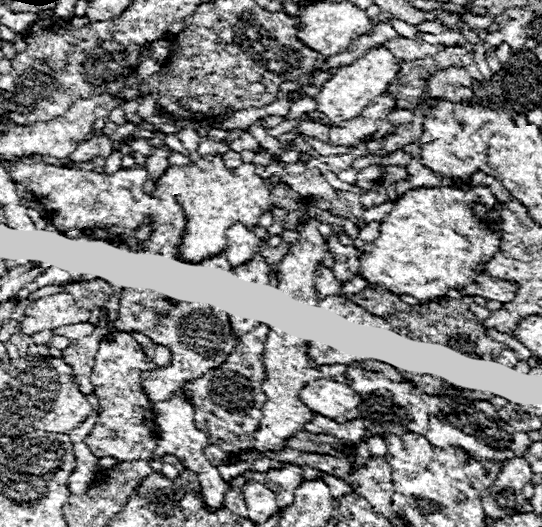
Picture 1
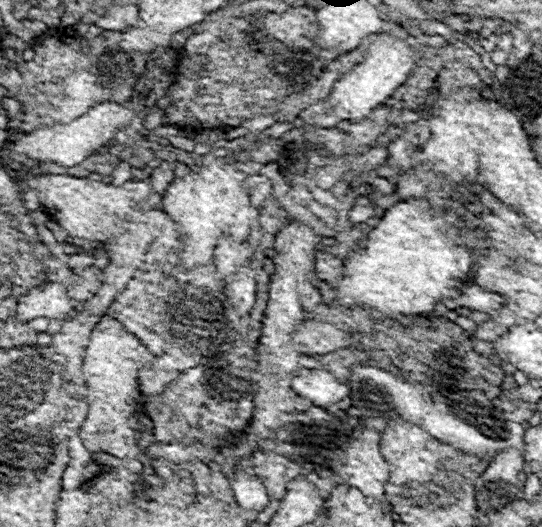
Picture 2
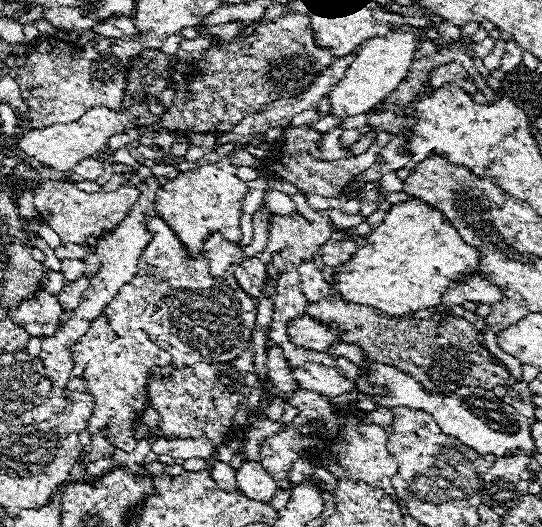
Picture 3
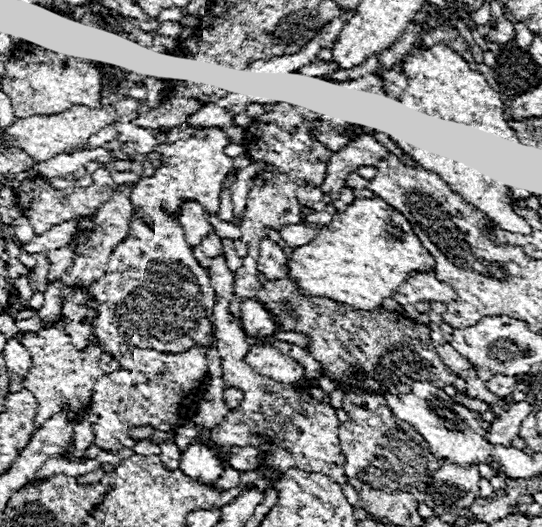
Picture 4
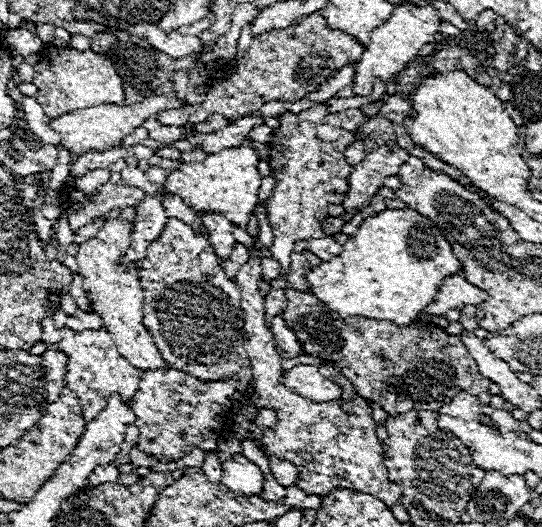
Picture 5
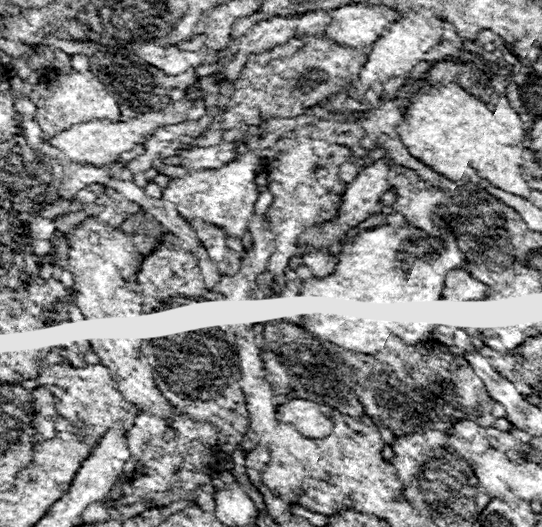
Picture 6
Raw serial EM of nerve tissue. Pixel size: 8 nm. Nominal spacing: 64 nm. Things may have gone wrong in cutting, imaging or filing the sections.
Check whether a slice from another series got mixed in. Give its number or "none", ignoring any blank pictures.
none

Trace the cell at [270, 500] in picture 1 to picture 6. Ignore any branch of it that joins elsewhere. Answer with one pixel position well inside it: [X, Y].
[232, 506]

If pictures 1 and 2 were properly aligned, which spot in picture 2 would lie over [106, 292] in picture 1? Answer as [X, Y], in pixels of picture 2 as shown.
[100, 279]

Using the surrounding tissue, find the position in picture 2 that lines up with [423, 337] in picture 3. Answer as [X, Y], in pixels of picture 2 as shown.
[415, 342]

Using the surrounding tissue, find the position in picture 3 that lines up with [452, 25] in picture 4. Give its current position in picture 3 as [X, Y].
[456, 57]

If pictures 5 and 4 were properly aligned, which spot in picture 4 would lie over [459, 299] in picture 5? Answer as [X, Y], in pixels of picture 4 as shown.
[425, 293]

